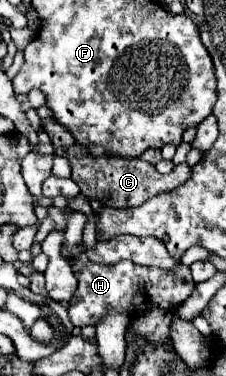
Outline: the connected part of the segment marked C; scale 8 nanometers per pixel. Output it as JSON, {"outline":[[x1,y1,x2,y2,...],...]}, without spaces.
{"outline":[[44,119,42,127,52,139,54,153,60,157,66,157,70,161,72,181,80,187,82,195,86,195,88,199,96,199,102,205,136,207,136,205,144,203,146,199,150,199,152,195,168,193,168,191,184,185,190,177,190,167,186,163,174,167,172,173,162,175,154,169,154,165,150,165,142,159,120,159,120,157,108,157,108,155,106,157,94,157,86,147,80,147,80,143,76,143,72,139,72,133,64,125,60,125,54,119]]}

